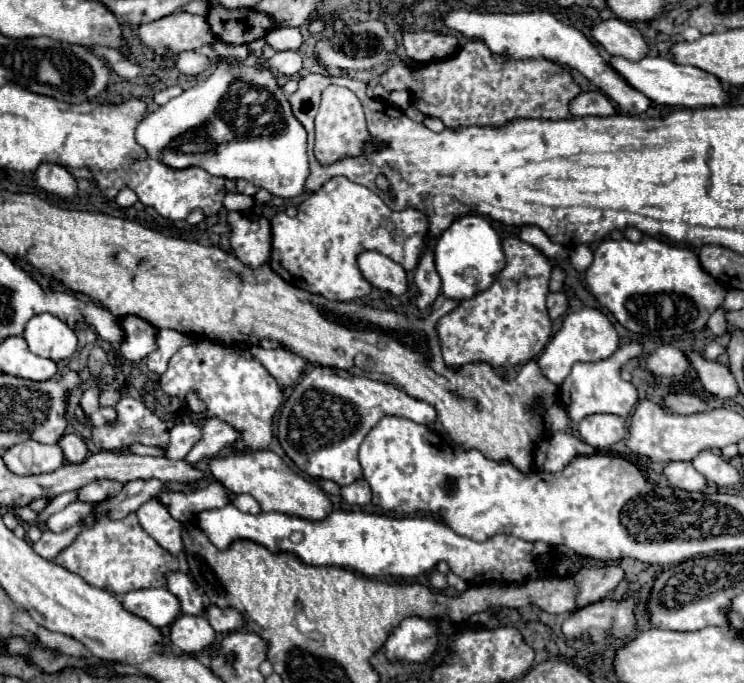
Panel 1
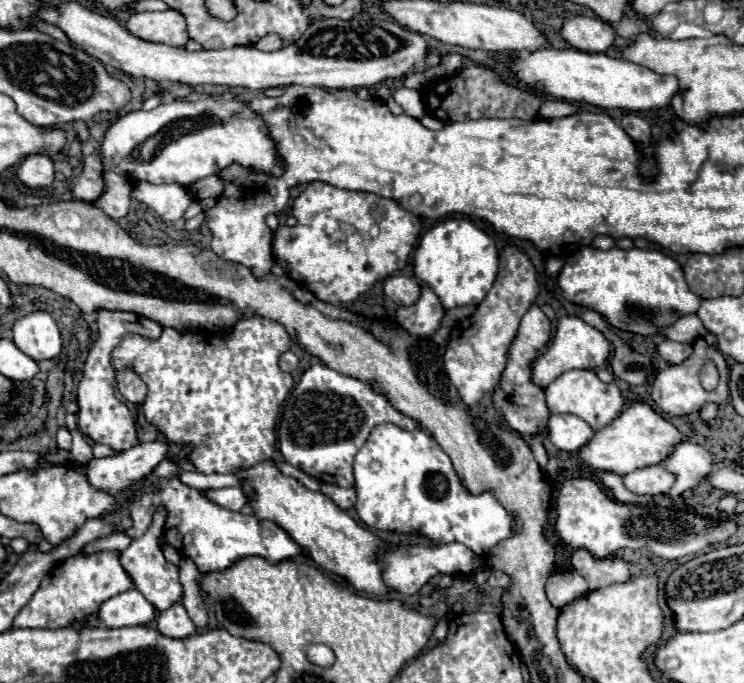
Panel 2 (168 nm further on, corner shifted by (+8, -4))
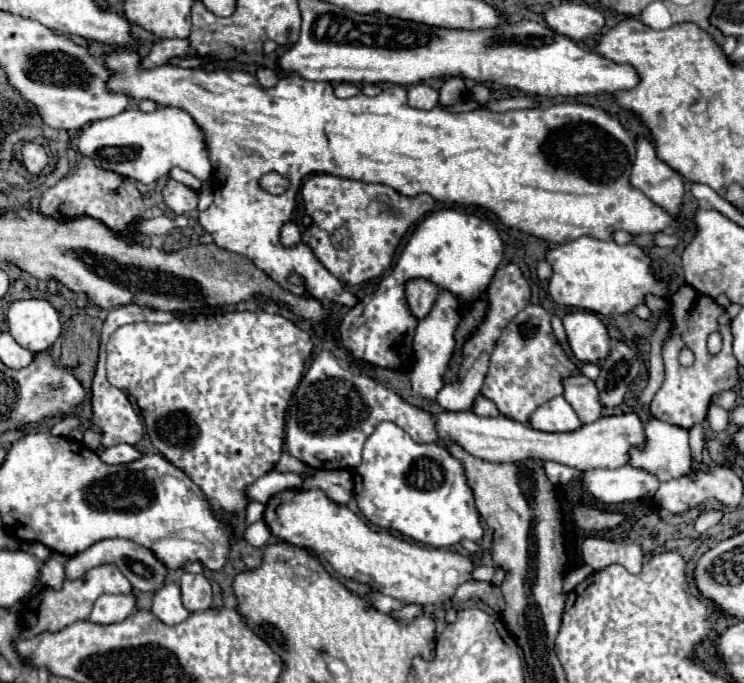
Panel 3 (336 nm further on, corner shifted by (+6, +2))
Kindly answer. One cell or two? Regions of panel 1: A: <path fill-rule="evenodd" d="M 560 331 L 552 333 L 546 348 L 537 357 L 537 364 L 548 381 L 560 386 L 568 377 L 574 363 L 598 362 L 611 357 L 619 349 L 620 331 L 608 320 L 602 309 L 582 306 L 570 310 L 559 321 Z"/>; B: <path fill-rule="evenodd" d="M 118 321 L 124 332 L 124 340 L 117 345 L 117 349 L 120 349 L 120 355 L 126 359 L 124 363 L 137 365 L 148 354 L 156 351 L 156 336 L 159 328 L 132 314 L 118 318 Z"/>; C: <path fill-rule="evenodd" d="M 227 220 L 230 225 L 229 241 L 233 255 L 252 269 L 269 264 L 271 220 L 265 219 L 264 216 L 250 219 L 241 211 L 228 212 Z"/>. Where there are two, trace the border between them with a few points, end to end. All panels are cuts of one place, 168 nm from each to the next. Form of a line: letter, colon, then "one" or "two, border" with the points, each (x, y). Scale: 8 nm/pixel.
A: one
B: one
C: one

